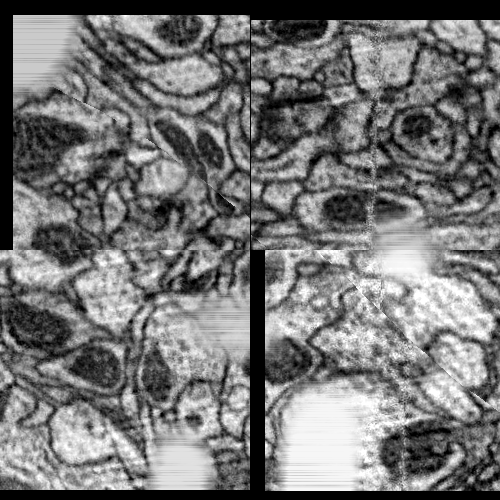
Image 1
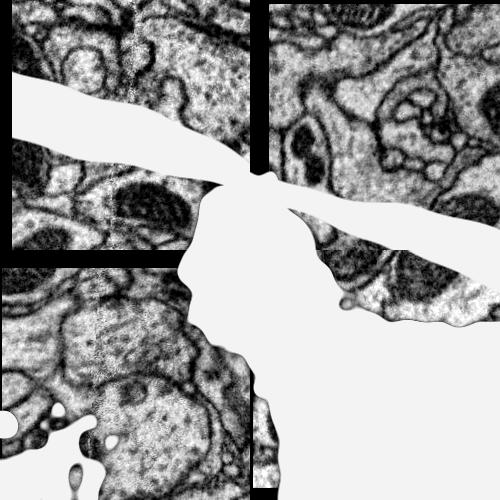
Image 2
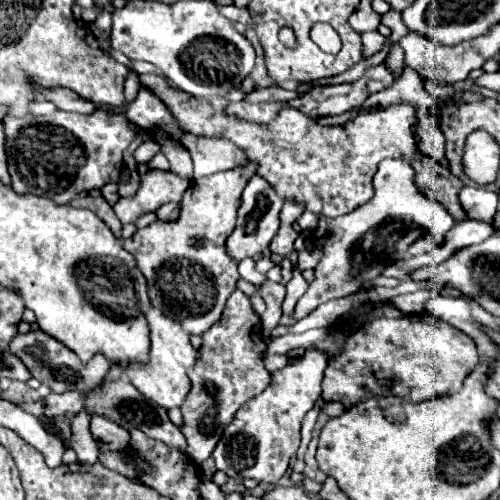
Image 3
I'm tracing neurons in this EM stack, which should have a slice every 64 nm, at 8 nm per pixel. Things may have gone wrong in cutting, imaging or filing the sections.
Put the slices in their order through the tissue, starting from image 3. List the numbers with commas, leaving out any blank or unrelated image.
3, 2, 1

